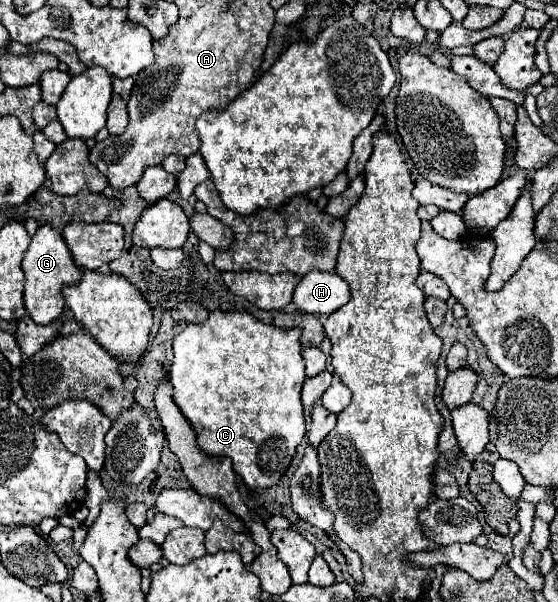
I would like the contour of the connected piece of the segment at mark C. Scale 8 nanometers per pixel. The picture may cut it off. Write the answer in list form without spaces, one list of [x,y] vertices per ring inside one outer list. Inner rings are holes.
[[[210,312],[204,324],[188,324],[180,336],[174,338],[174,362],[170,370],[174,400],[182,414],[188,416],[204,452],[228,456],[250,490],[274,486],[290,466],[292,456],[302,442],[304,412],[300,390],[306,374],[300,356],[300,336],[300,328],[264,324],[246,312]]]

